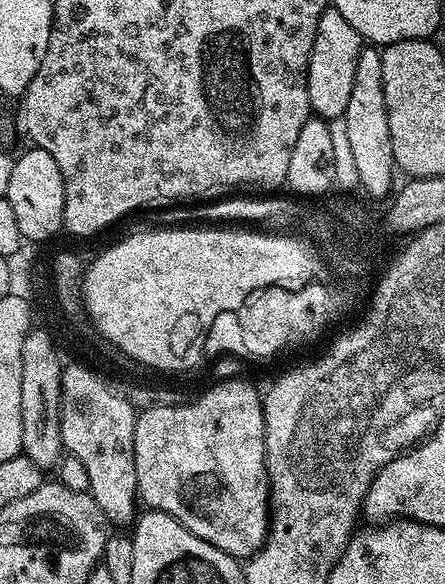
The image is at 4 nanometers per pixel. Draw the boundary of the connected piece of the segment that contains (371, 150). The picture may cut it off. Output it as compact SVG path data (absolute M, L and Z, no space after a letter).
M363 46L360 57L356 61L356 81L352 81L352 97L348 100L345 119L353 160L356 161L356 170L359 174L358 187L366 190L374 199L384 198L385 200L395 190L396 168L392 141L388 133L388 113L384 101L382 53L377 46Z

